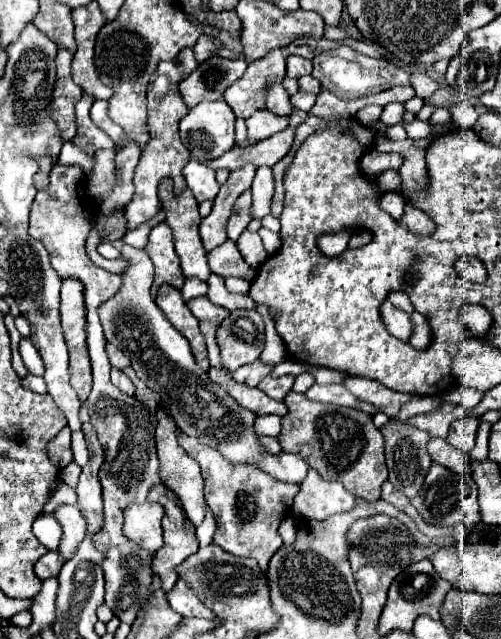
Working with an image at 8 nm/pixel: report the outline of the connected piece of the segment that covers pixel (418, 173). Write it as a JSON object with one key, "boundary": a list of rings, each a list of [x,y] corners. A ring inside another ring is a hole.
{"boundary":[[[376,136],[378,152],[398,152],[404,156],[404,164],[400,166],[400,176],[404,186],[416,186],[416,182],[424,182],[426,162],[424,162],[424,148],[416,146],[412,138],[406,140],[390,140],[386,136]]]}

